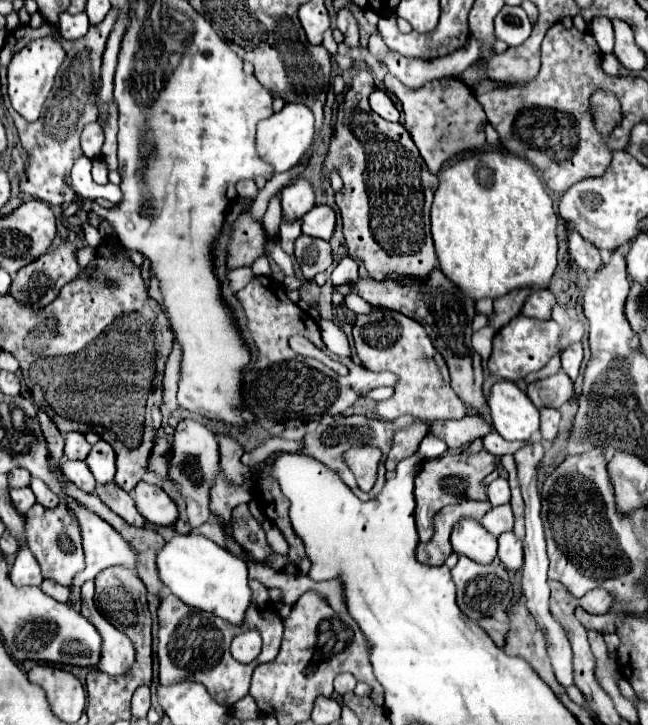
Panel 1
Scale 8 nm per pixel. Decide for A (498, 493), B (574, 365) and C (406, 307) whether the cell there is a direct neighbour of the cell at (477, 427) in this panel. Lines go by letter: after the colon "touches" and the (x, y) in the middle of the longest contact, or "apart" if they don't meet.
A: apart
B: apart
C: touches (483, 418)

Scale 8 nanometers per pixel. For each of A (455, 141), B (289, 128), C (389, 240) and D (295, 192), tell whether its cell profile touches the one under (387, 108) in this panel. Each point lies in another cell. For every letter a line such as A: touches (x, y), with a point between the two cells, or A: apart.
A: touches (386, 91)
B: apart
C: touches (376, 112)
D: apart

